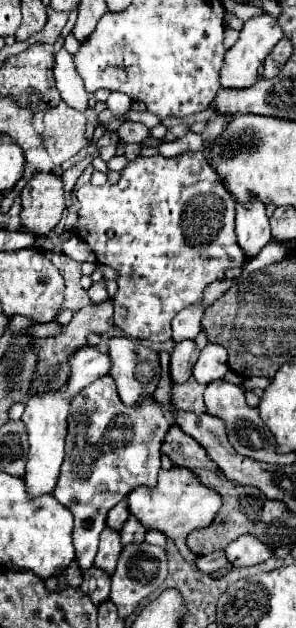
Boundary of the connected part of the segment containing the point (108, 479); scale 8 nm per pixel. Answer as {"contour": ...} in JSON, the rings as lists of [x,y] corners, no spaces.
{"contour":[[[111,375],[99,377],[73,399],[65,461],[53,497],[69,507],[75,517],[73,545],[77,551],[77,563],[83,571],[93,565],[107,511],[135,487],[153,487],[157,483],[157,473],[161,469],[161,439],[169,427],[163,409],[149,395],[143,395],[137,405],[127,407],[121,401]]]}

